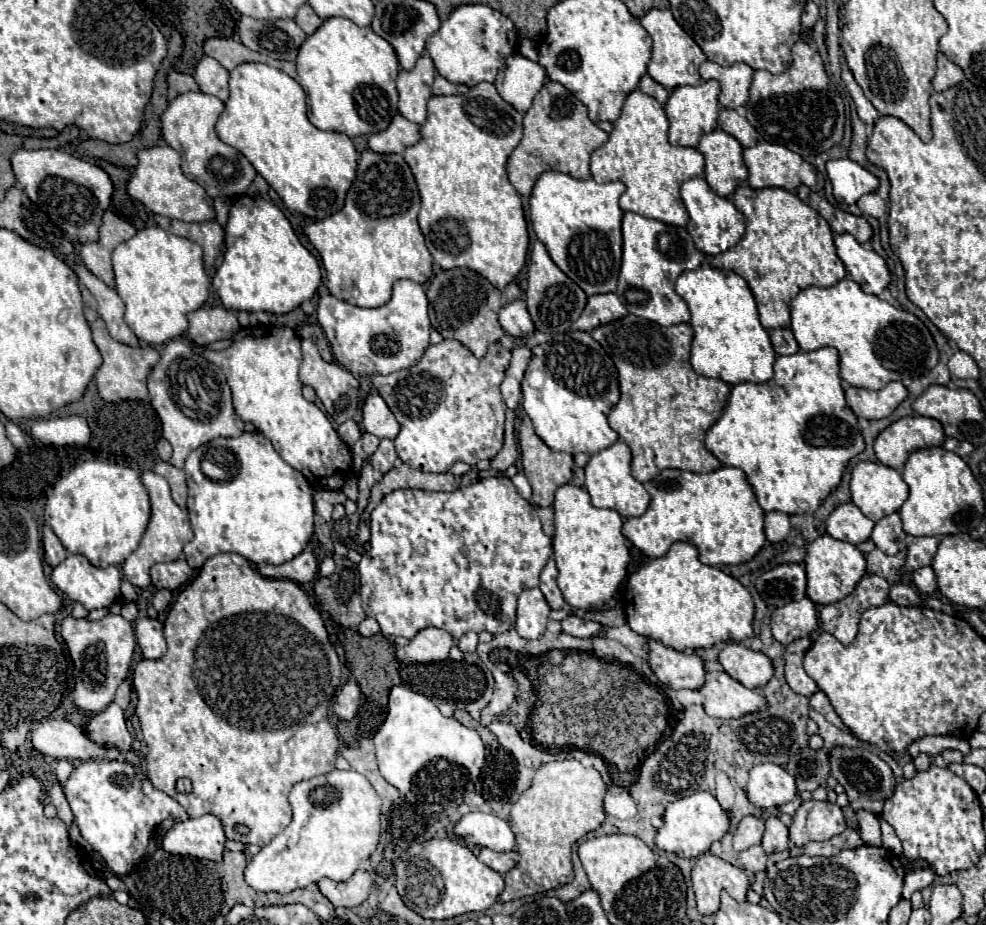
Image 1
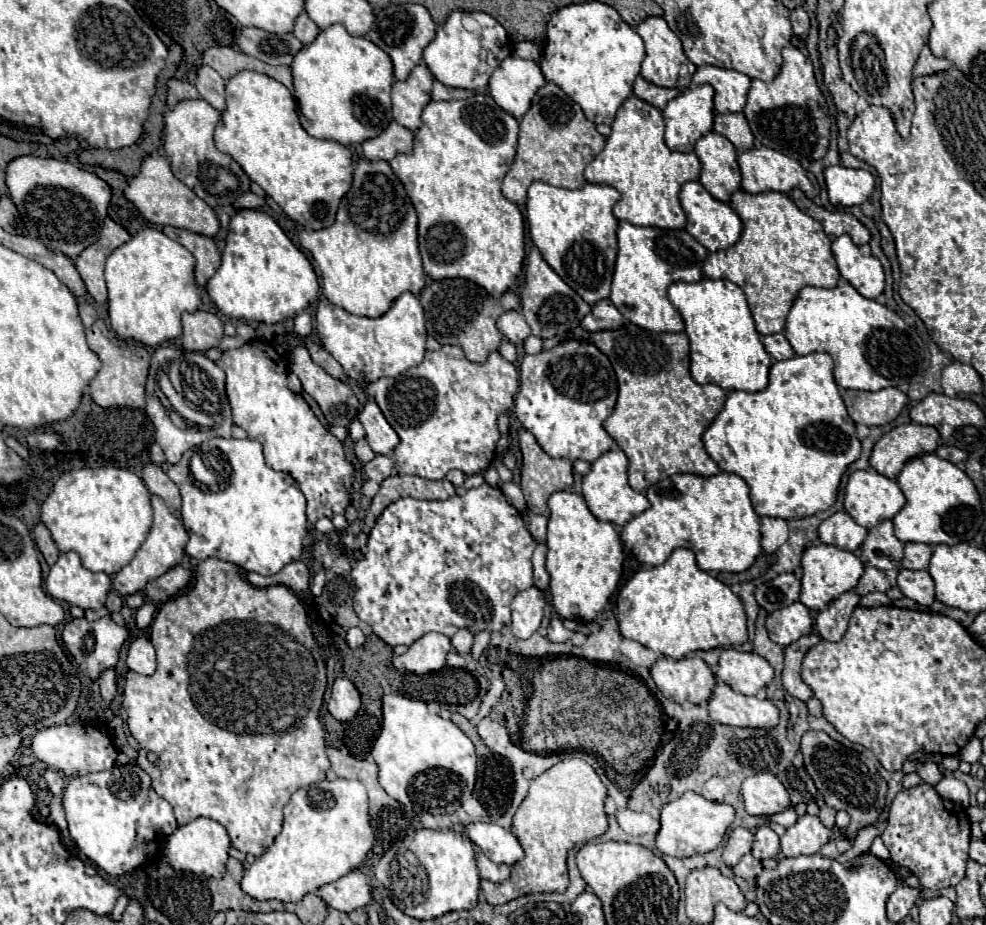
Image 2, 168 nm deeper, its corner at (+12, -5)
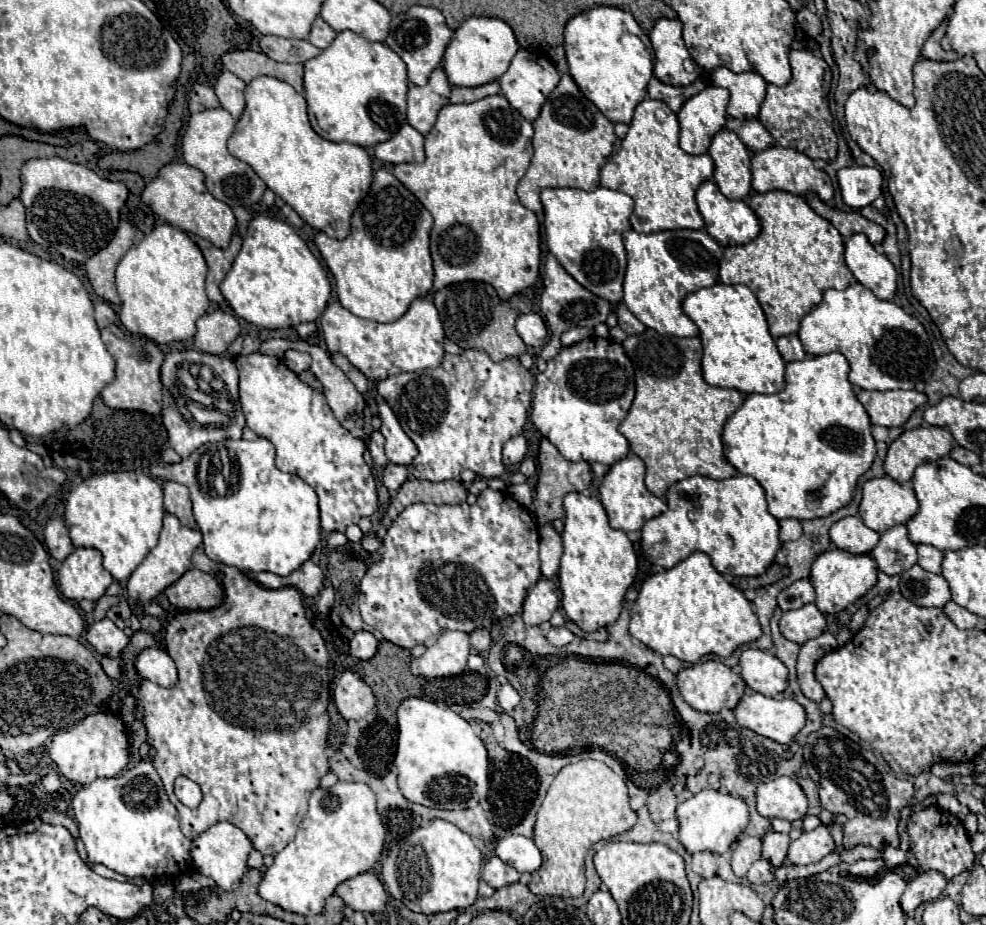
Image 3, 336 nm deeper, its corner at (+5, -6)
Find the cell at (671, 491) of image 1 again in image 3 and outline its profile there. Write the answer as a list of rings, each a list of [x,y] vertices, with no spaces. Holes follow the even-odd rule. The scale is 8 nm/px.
[[[691,476],[673,484],[665,496],[667,512],[645,522],[641,530],[641,546],[653,564],[663,568],[673,568],[693,552],[705,552],[713,560],[713,568],[721,574],[731,576],[761,576],[775,560],[781,548],[779,540],[779,520],[767,510],[765,490],[753,476],[733,476],[727,480],[713,480],[707,476]]]

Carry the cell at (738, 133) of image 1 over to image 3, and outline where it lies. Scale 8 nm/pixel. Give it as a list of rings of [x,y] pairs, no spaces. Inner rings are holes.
[[[729,118],[727,128],[733,130],[751,152],[761,152],[761,150],[773,146],[773,136],[757,118],[751,118],[751,120]]]

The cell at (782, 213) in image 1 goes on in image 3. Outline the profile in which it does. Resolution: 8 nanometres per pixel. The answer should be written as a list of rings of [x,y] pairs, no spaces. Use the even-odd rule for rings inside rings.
[[[791,192],[753,194],[749,206],[757,212],[763,230],[748,244],[725,248],[719,280],[745,284],[757,296],[773,338],[797,334],[801,318],[821,302],[825,290],[845,290],[853,280],[843,256],[843,236],[829,220],[815,214],[801,196]]]

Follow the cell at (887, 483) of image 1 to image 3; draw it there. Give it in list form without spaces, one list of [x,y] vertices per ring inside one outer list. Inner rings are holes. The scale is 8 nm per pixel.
[[[873,478],[863,484],[863,500],[859,506],[859,516],[863,524],[879,534],[893,528],[895,524],[907,524],[919,510],[919,502],[915,498],[915,492],[909,484],[899,484],[893,478]]]

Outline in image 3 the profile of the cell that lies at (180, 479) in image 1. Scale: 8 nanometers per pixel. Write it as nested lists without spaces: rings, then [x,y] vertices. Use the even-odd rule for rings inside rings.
[[[163,482],[163,492],[165,492],[165,510],[177,516],[183,526],[197,530],[197,522],[191,512],[189,490],[179,482]]]

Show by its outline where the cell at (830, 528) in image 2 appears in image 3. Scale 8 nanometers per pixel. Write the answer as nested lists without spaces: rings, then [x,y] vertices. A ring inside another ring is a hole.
[[[847,516],[835,522],[829,534],[831,534],[831,542],[837,548],[847,550],[851,554],[869,554],[879,542],[879,534],[867,528],[859,516]]]

